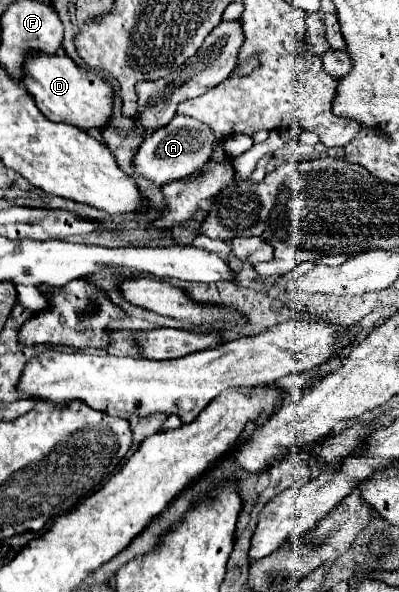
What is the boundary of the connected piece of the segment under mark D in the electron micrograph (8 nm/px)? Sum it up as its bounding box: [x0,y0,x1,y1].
[22,51,114,131]

